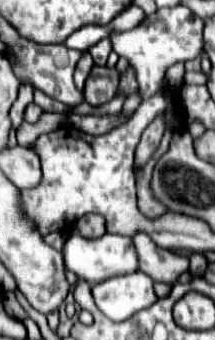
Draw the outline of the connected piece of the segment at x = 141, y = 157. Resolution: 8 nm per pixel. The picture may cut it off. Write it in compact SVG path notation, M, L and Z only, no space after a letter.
M160 113L160 115L156 115L156 119L150 123L150 127L144 129L142 139L140 139L138 147L136 147L136 163L138 163L138 165L150 159L150 155L156 151L160 139L162 139L164 131L166 131L166 117Z

